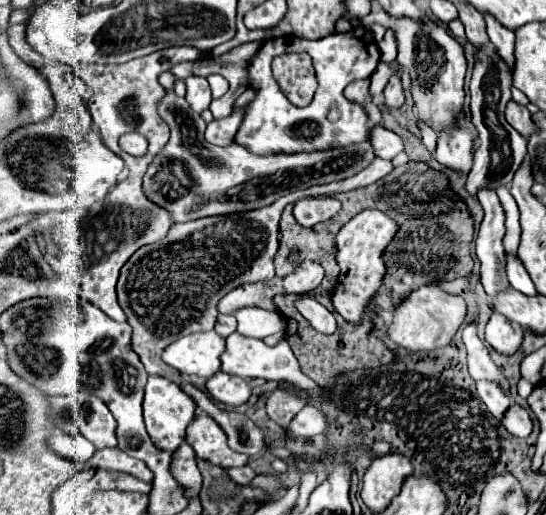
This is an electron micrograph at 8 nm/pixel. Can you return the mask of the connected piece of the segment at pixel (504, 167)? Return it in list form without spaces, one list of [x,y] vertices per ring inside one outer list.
[[[488,44],[486,48],[478,48],[474,64],[474,74],[470,82],[470,112],[472,112],[472,124],[478,130],[478,148],[474,152],[474,162],[468,172],[464,190],[476,198],[482,188],[498,190],[500,186],[508,186],[514,172],[520,168],[520,162],[526,154],[526,138],[522,138],[504,118],[504,108],[510,100],[510,88],[512,88],[512,72],[506,72],[506,64],[498,60],[498,52],[494,52],[494,46]]]

